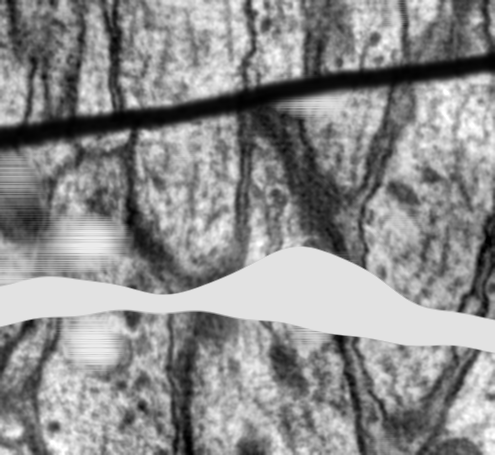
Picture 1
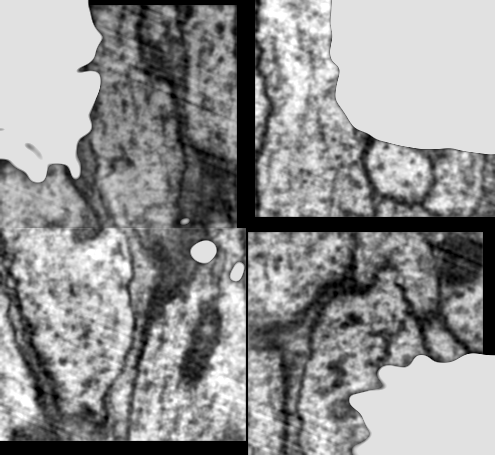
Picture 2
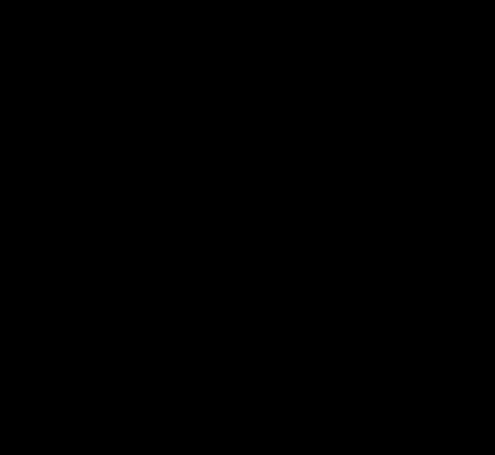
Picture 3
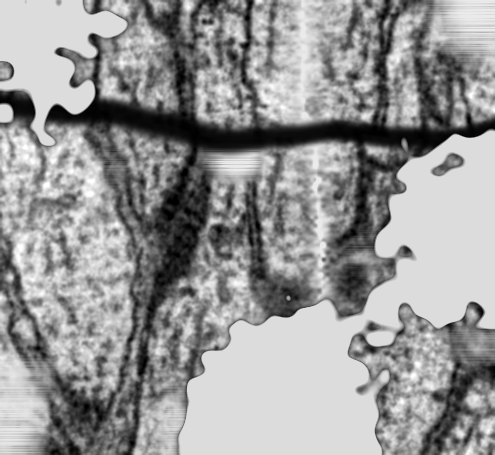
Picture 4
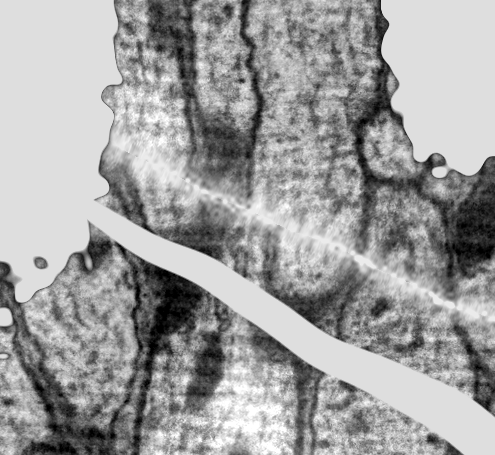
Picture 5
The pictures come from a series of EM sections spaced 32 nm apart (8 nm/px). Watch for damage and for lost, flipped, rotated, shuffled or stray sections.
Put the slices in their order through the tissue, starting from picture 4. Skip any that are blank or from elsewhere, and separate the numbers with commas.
4, 1, 5, 2

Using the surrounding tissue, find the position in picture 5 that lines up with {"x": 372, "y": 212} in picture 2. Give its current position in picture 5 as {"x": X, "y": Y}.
{"x": 367, "y": 201}

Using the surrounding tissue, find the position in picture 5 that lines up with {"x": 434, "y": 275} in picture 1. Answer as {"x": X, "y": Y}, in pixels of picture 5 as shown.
{"x": 65, "y": 320}

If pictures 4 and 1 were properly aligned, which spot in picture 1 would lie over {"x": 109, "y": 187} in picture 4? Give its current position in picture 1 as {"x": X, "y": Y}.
{"x": 386, "y": 162}

